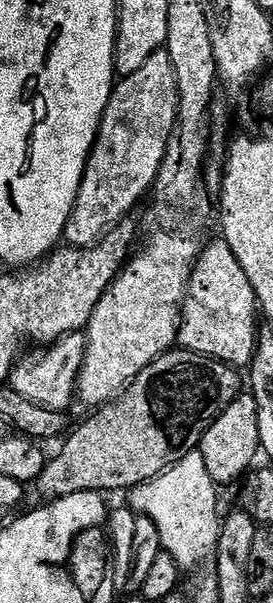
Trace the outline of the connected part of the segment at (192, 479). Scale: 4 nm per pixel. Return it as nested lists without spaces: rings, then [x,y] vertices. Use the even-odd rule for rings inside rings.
[[[195,451],[184,455],[180,463],[176,463],[168,471],[153,477],[151,481],[145,481],[143,485],[138,485],[135,489],[129,490],[129,508],[135,514],[152,519],[156,523],[156,531],[160,531],[160,543],[163,550],[184,571],[198,569],[201,565],[206,565],[215,560],[218,552],[218,531],[220,528],[220,513],[218,517],[218,493],[219,486],[215,485],[212,475],[208,475],[208,467],[204,467],[204,455],[201,451]]]

